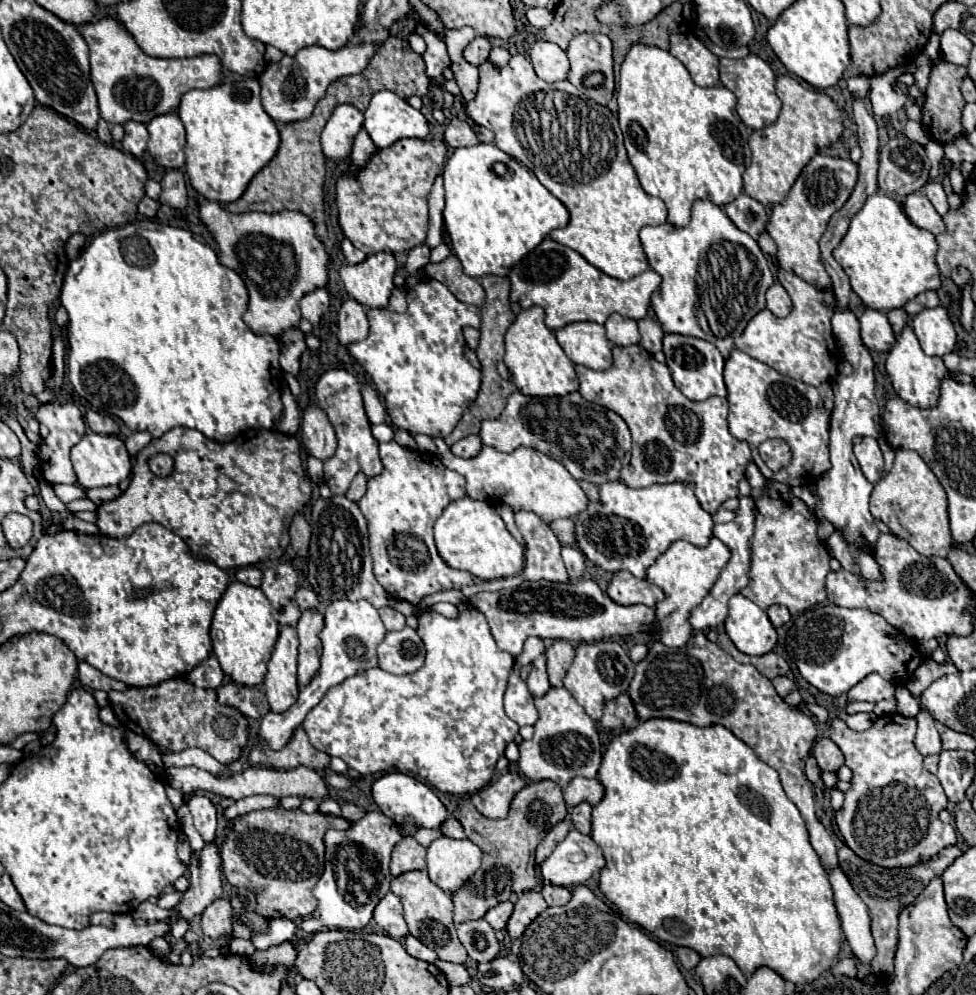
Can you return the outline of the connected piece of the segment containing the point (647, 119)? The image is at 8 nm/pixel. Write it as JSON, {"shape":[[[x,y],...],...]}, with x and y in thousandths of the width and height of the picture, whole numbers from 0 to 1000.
{"shape":[[[651,43],[651,45],[644,49],[644,53],[642,53],[642,57],[640,57],[638,65],[636,65],[636,81],[634,81],[634,95],[632,95],[632,99],[634,99],[634,116],[632,116],[632,120],[634,120],[636,134],[638,134],[638,138],[640,138],[640,150],[642,150],[642,154],[644,154],[644,162],[647,162],[649,168],[651,168],[651,174],[653,174],[653,178],[655,178],[655,182],[657,182],[659,192],[661,192],[663,196],[667,196],[667,198],[675,198],[675,200],[681,204],[681,208],[683,208],[683,222],[685,222],[688,226],[692,226],[692,228],[702,228],[702,226],[706,224],[706,218],[708,218],[708,206],[710,206],[710,202],[714,202],[714,200],[726,200],[726,202],[731,202],[735,208],[743,208],[745,204],[749,204],[749,202],[761,192],[761,178],[759,178],[759,176],[761,176],[761,172],[765,170],[765,166],[769,164],[769,150],[767,150],[767,144],[765,144],[765,140],[767,140],[767,130],[765,130],[765,128],[761,126],[761,122],[757,120],[757,116],[755,116],[755,112],[753,112],[753,95],[751,95],[747,89],[743,89],[741,85],[716,87],[716,85],[710,83],[706,71],[700,67],[700,63],[698,63],[696,59],[692,59],[685,51],[679,51],[679,49],[675,49],[675,47],[663,47],[663,45]]]}

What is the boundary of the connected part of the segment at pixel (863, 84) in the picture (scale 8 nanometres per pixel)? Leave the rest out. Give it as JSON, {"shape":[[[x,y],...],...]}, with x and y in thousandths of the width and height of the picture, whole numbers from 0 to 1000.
{"shape":[[[870,77],[868,89],[872,93],[872,99],[888,97],[888,85],[890,85],[890,77]]]}

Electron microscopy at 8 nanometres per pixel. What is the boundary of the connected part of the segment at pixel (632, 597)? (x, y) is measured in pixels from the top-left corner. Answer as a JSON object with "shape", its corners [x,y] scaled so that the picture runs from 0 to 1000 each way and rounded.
{"shape":[[[642,574],[628,576],[620,596],[626,600],[626,604],[630,604],[634,608],[659,606],[659,608],[667,610],[667,608],[671,608],[671,604],[679,602],[679,594],[673,588],[667,588],[665,584],[653,582]]]}

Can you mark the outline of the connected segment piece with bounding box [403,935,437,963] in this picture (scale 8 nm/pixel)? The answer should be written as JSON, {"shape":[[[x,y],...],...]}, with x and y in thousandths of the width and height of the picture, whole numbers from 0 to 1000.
{"shape":[[[417,940],[413,944],[413,950],[415,950],[417,958],[423,960],[425,964],[431,964],[431,966],[438,966],[438,968],[446,968],[448,966],[448,958],[444,954],[440,954],[438,950],[433,950],[431,946],[427,946],[423,940]]]}

